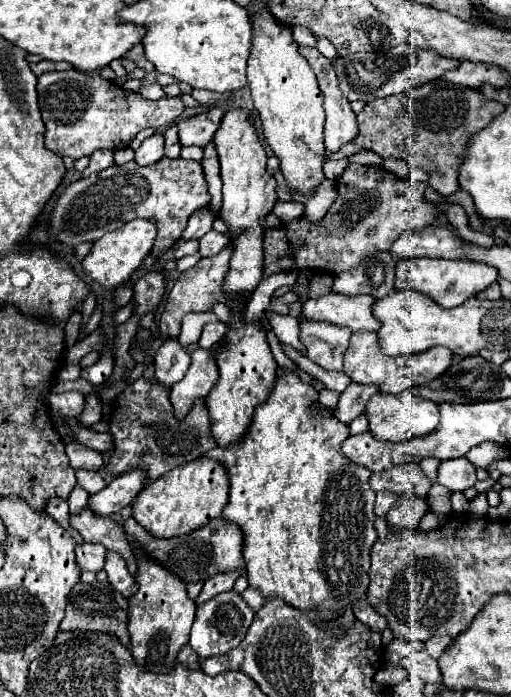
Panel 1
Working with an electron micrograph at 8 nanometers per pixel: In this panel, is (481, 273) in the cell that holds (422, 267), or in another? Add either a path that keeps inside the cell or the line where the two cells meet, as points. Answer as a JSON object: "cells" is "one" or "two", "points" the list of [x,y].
{"cells":"one","points":[[443,282],[459,275]]}

